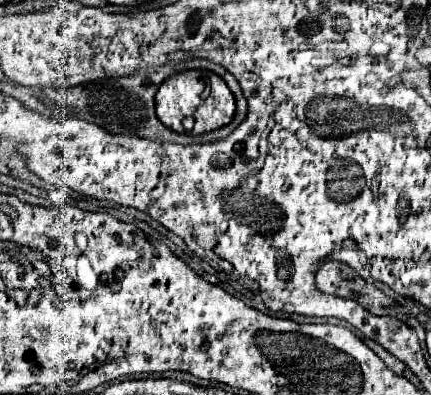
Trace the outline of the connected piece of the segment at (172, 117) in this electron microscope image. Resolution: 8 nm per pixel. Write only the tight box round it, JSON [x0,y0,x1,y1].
[155,70,235,136]

